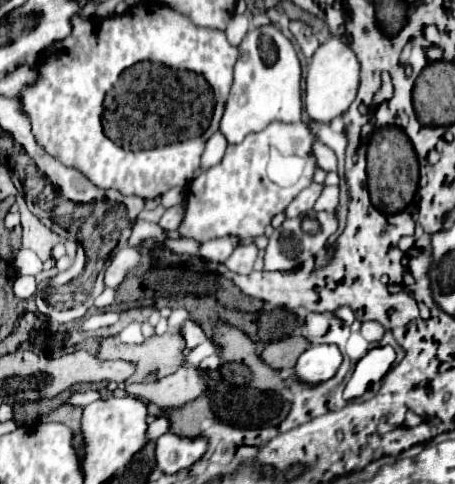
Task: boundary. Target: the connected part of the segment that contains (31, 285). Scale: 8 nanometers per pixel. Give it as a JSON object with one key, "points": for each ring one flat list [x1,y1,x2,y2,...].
{"points":[[18,276,14,280,14,294,16,294,16,298,26,300,26,298,34,296,34,292,36,292,36,280,34,280,34,276]]}

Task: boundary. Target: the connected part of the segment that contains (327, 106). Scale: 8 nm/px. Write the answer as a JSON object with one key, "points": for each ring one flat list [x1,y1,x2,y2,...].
{"points":[[332,36,324,42,316,54,310,58,308,74,306,74,306,100,304,108,316,122,330,122,332,118,344,114,352,100,356,98,356,90,360,84,360,64,352,48,344,38]]}

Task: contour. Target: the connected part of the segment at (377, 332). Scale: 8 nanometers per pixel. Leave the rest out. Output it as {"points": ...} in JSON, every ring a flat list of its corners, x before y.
{"points":[[362,322,360,334,362,334,368,342,376,342,376,340,380,340,380,338,382,338,382,332,384,332,382,324,378,324,378,322]]}

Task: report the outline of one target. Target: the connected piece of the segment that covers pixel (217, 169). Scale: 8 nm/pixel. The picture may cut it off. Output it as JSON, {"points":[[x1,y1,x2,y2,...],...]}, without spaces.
{"points":[[274,122,268,128,254,132,246,136,244,142,228,146,226,154,220,164,208,168,200,176,196,176,190,182,190,196,186,190,186,212,184,220,180,224,180,234,184,238,192,238,196,242,206,242,212,238,224,238,224,236,236,236,240,246,254,244,256,238,264,234,264,228,272,222,272,218,280,212,286,212,288,204,308,188,314,180,314,172,318,168,316,156,312,152,312,146,316,142,316,134,310,130,304,122]]}

